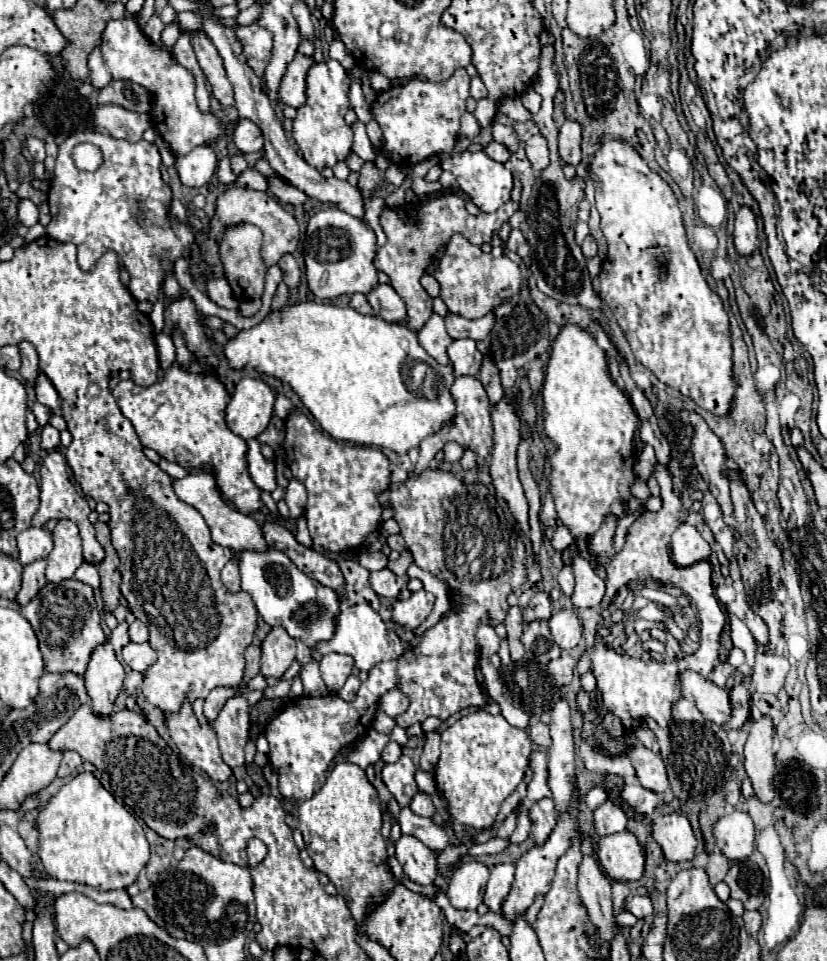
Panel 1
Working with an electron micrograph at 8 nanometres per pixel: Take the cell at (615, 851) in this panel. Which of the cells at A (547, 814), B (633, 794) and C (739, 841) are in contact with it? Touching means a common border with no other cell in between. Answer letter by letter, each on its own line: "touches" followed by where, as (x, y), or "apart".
A: apart
B: apart
C: apart

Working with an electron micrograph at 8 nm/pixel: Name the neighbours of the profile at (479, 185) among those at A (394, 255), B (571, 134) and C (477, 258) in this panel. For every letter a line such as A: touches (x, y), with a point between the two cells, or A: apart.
A: touches (497, 209)
B: apart
C: apart

